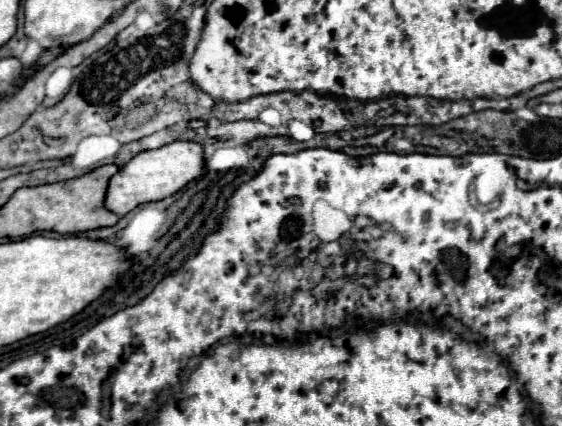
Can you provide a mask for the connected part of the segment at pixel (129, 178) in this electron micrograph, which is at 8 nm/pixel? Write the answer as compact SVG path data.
M178 140L156 150L146 150L144 154L136 154L132 162L122 166L118 174L112 176L112 182L108 186L106 206L118 216L126 216L130 210L134 210L140 204L158 202L180 192L188 182L198 178L204 172L204 168L206 168L204 146L198 142Z

